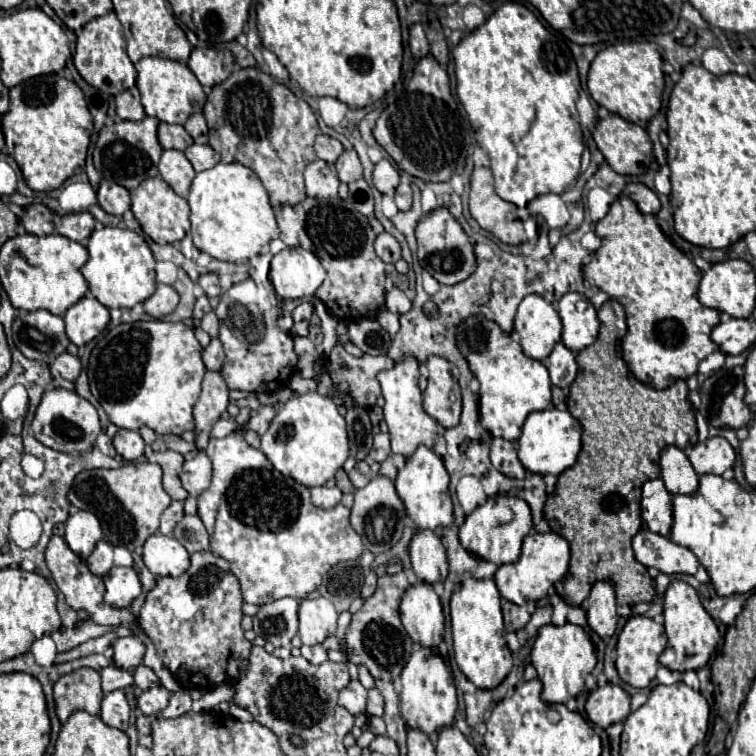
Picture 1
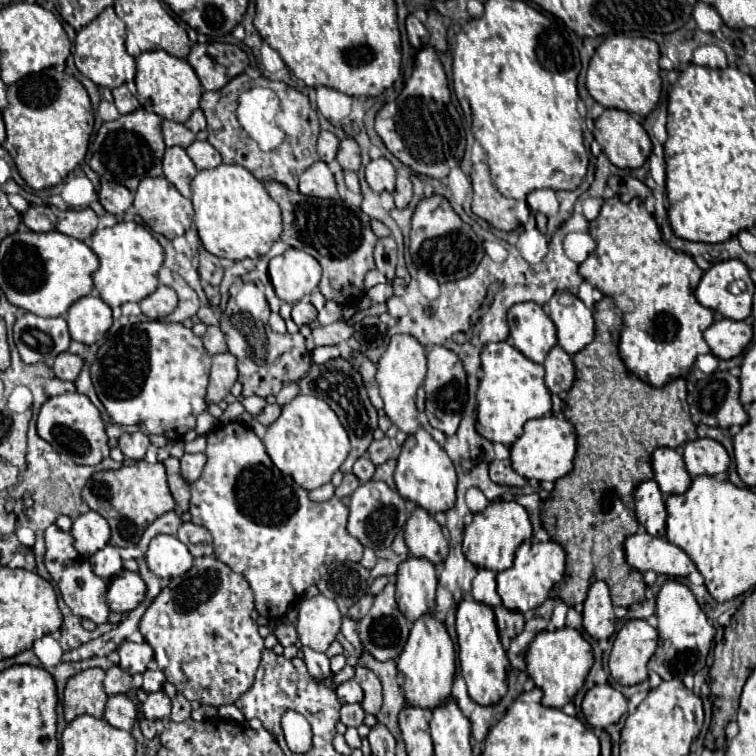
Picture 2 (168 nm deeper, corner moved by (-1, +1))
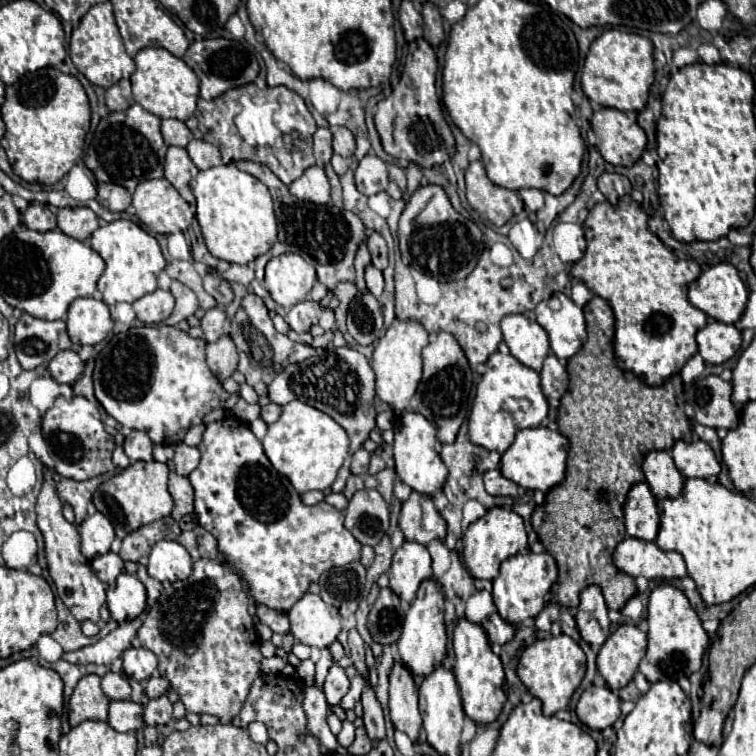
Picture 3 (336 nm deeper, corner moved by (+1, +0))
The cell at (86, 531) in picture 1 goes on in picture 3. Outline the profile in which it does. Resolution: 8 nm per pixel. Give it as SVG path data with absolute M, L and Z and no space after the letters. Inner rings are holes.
M102 513L88 515L80 523L80 537L82 537L82 555L86 559L94 559L106 551L110 551L110 545L114 541L114 529L110 521Z

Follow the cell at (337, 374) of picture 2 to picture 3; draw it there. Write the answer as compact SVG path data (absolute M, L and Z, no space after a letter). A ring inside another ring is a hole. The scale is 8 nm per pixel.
M328 347L322 355L310 357L304 363L288 365L268 387L270 401L286 405L292 399L300 399L326 415L330 415L350 437L350 453L358 451L368 439L370 431L376 427L374 411L374 371L370 361L352 347Z

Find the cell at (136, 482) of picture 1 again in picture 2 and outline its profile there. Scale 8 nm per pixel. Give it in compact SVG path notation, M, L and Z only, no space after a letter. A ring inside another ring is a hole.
M146 460L124 464L118 470L94 474L84 488L82 498L94 512L98 512L100 516L108 520L110 530L112 530L110 544L120 546L120 548L134 546L140 540L146 526L150 526L158 516L174 508L174 500L168 490L164 466L160 462L150 464Z

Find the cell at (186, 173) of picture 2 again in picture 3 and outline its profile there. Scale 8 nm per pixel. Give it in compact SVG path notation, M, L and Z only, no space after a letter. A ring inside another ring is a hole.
M168 147L168 155L164 161L164 177L176 187L176 191L190 203L194 205L194 195L188 187L190 179L198 173L196 165L188 157L186 149L182 147Z

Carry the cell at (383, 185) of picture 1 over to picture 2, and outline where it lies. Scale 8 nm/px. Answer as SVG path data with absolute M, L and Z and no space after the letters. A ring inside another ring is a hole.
M386 158L372 160L366 166L366 182L374 192L394 192L396 184L396 170Z

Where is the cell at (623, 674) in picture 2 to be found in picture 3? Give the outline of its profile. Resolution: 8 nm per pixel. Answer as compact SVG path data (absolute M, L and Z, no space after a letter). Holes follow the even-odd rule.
M632 623L620 625L606 639L598 653L596 665L612 691L626 687L634 679L634 673L638 671L638 665L646 655L646 645L646 633Z

